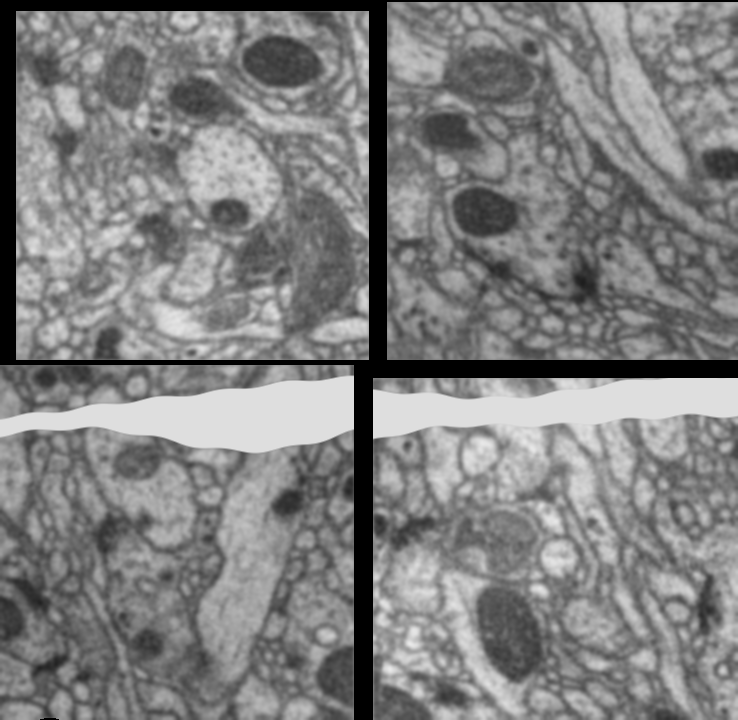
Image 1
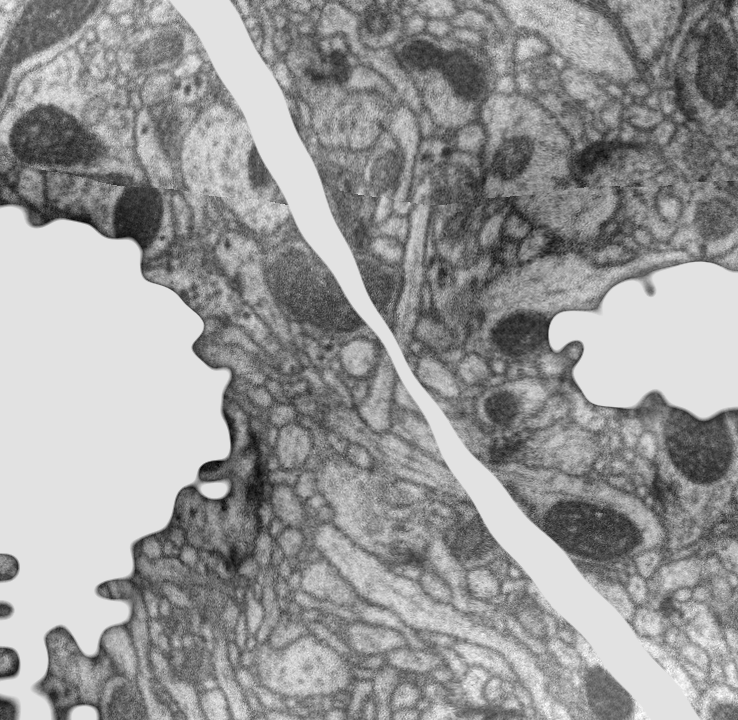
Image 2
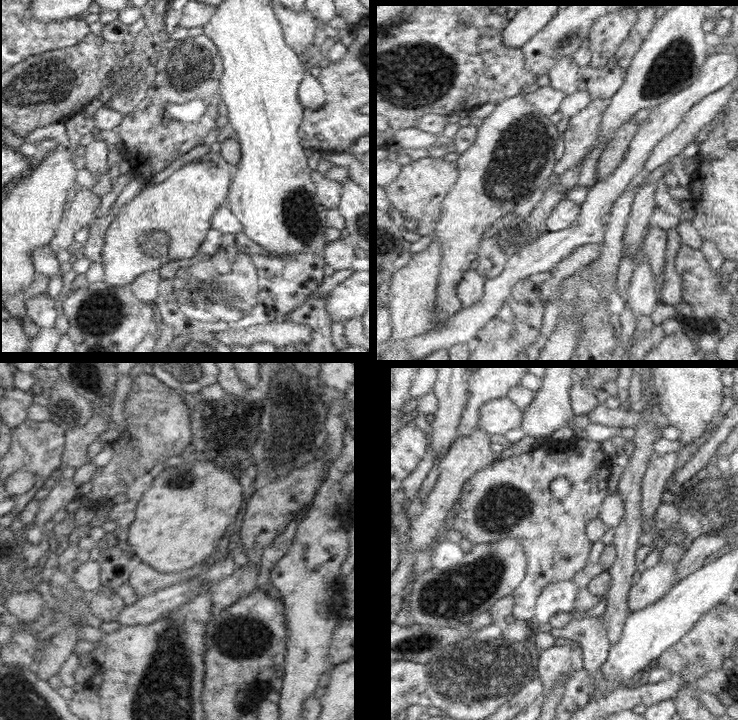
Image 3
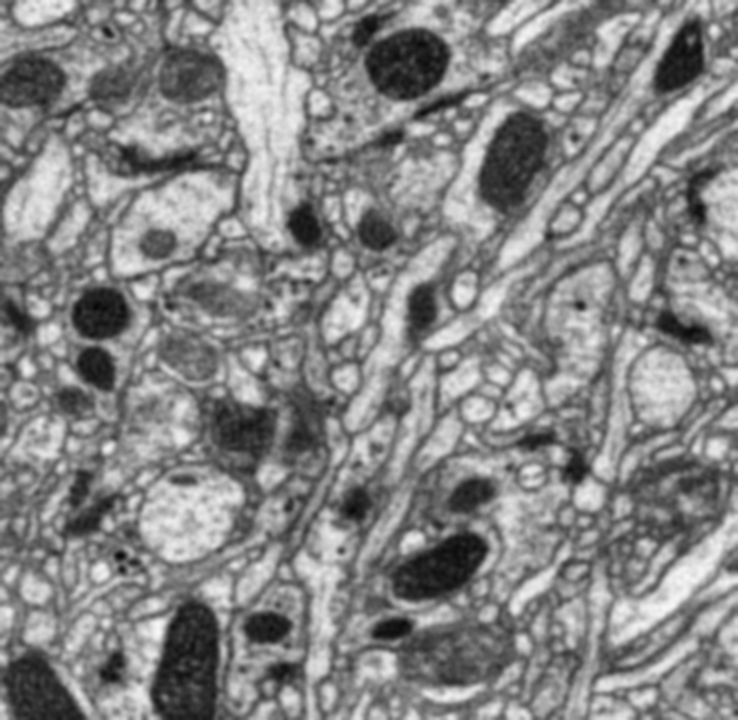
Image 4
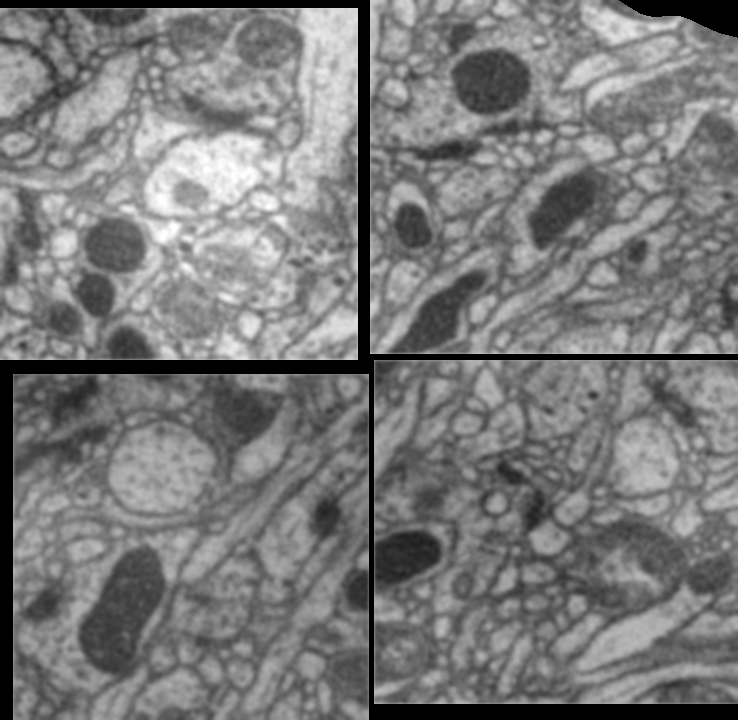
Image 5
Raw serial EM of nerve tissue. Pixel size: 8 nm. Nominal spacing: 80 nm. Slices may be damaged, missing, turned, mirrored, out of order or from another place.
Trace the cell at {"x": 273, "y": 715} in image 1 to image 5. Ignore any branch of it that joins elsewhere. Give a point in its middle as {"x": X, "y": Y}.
{"x": 398, "y": 46}

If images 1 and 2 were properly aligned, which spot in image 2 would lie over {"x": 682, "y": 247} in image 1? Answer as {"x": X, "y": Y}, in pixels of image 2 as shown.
{"x": 167, "y": 644}

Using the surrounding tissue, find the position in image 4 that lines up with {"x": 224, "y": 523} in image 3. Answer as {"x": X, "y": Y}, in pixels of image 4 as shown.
{"x": 234, "y": 519}

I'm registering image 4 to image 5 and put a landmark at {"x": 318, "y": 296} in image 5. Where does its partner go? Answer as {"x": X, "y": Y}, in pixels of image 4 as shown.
{"x": 310, "y": 304}

